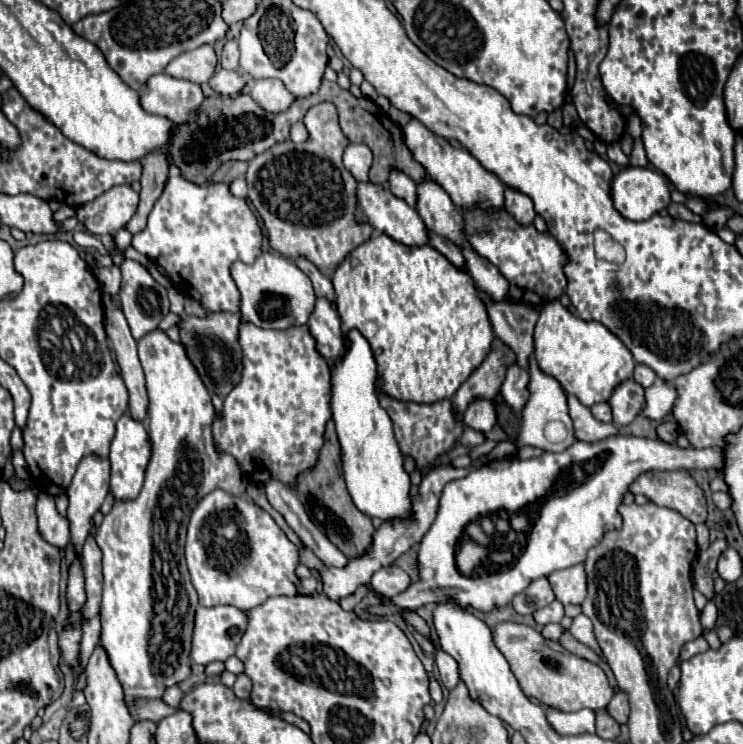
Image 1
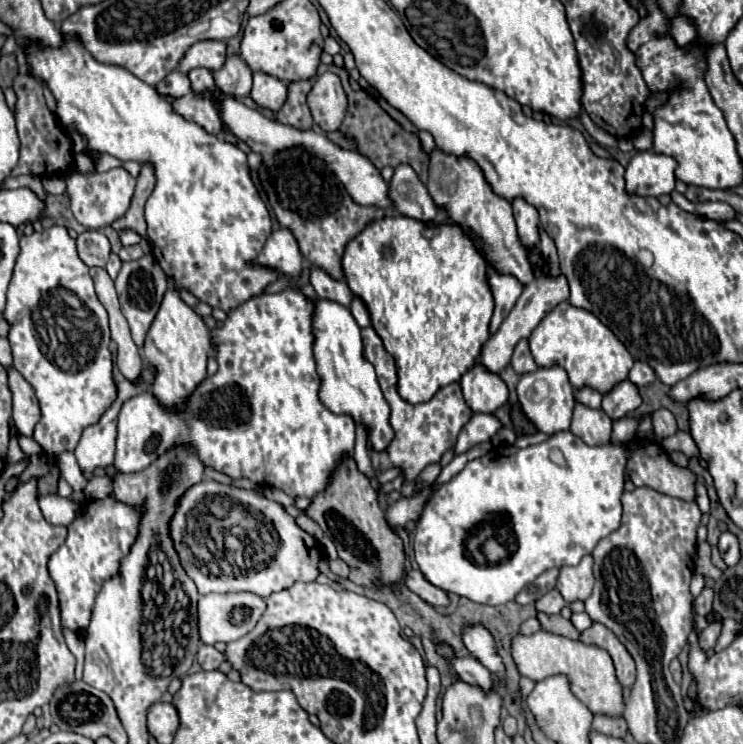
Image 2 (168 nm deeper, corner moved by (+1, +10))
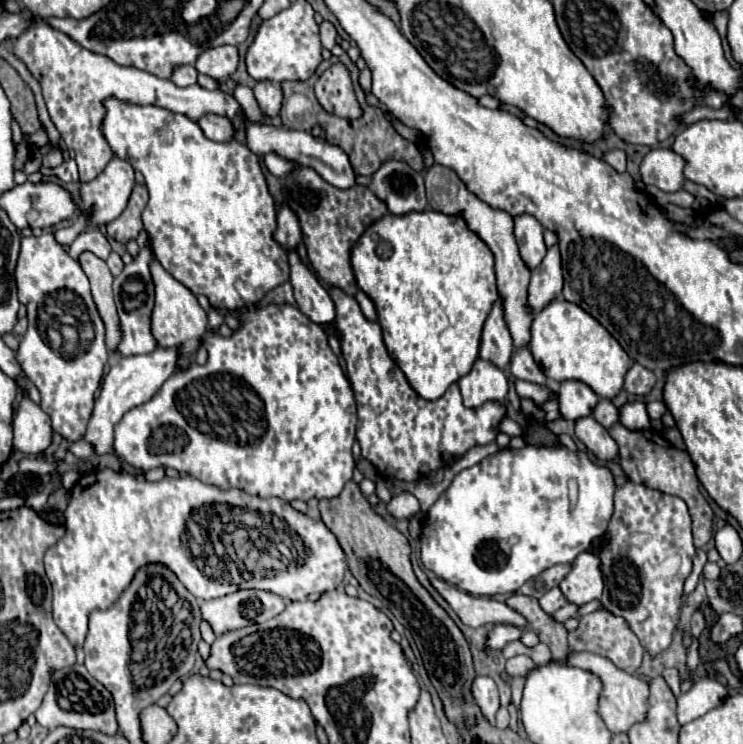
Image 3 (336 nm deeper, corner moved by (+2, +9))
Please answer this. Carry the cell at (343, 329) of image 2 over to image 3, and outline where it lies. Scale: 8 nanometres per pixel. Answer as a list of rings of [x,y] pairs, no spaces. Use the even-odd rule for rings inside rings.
[[[290,250],[288,262],[290,262],[290,284],[294,288],[294,298],[298,302],[300,312],[304,312],[312,322],[328,326],[334,320],[334,304],[326,288],[300,260],[296,250]]]

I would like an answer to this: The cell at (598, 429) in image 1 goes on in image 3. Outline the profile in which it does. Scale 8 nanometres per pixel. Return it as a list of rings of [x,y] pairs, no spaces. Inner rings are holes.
[[[592,416],[576,420],[576,436],[600,462],[610,462],[618,456],[618,444]]]

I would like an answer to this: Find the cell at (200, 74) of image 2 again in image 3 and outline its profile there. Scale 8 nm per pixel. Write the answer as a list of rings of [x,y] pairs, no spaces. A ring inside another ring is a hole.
[[[178,66],[172,70],[170,80],[176,86],[190,86],[190,84],[196,84],[196,76],[198,76],[198,72],[194,66]]]

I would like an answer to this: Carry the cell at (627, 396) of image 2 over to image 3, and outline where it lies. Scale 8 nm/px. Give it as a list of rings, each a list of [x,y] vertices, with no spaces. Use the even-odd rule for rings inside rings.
[[[600,400],[594,414],[596,422],[600,422],[604,428],[610,428],[614,422],[618,422],[618,408],[610,400]]]

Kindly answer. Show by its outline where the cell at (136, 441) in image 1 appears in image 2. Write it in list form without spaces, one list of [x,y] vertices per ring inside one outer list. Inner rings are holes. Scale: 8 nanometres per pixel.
[[[297,287],[295,289],[285,289],[281,293],[273,293],[273,295],[259,295],[253,297],[249,301],[245,301],[243,305],[235,307],[233,311],[227,313],[227,319],[221,327],[215,327],[215,347],[217,347],[217,363],[219,363],[219,371],[213,377],[207,377],[203,381],[203,385],[199,385],[199,389],[189,397],[187,401],[187,409],[181,413],[171,413],[167,409],[163,409],[155,397],[145,391],[139,393],[131,399],[127,399],[119,411],[119,423],[117,423],[117,453],[115,453],[115,469],[119,473],[137,473],[143,471],[147,465],[151,465],[151,461],[155,461],[159,455],[163,455],[171,445],[175,445],[175,441],[191,441],[191,445],[195,445],[199,459],[207,465],[213,467],[229,477],[247,477],[259,485],[271,485],[277,489],[283,489],[287,495],[295,497],[315,497],[315,493],[321,493],[327,485],[327,477],[331,475],[331,469],[335,469],[335,465],[339,463],[339,457],[345,457],[347,453],[353,453],[353,445],[355,445],[355,423],[351,421],[351,417],[343,417],[343,415],[335,415],[331,413],[325,405],[321,405],[317,393],[319,393],[319,375],[317,375],[317,367],[315,367],[315,357],[313,357],[313,343],[315,343],[315,335],[313,335],[313,315],[315,315],[315,305],[311,299],[307,299]]]

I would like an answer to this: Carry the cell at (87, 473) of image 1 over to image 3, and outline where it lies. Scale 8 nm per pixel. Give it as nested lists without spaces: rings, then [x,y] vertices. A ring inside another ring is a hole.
[[[156,348],[150,354],[120,358],[120,362],[116,362],[108,370],[108,374],[102,380],[100,398],[96,400],[96,406],[94,406],[92,418],[88,422],[86,436],[84,436],[84,440],[94,444],[96,454],[110,452],[110,448],[114,444],[114,426],[120,422],[120,418],[128,410],[148,402],[162,388],[162,384],[168,380],[168,376],[172,376],[176,372],[180,356],[182,356],[180,348]]]

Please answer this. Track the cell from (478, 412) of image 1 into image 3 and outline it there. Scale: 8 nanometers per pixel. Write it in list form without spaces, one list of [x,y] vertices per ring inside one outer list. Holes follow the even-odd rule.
[[[478,358],[472,370],[458,380],[458,386],[468,408],[478,408],[490,400],[504,400],[508,392],[504,372],[482,358]]]

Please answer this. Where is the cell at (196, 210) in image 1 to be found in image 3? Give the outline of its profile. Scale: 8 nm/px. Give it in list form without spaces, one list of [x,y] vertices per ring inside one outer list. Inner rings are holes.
[[[108,98],[104,104],[106,104],[106,118],[102,122],[102,132],[104,132],[110,148],[114,150],[114,154],[118,158],[122,158],[122,160],[128,160],[138,172],[142,172],[142,176],[146,180],[148,196],[150,196],[150,200],[148,200],[148,204],[146,204],[146,208],[142,212],[142,222],[144,222],[144,228],[146,228],[146,232],[150,236],[150,246],[152,246],[154,256],[158,258],[158,262],[176,280],[180,280],[196,296],[198,294],[204,294],[210,300],[210,304],[214,308],[220,308],[220,310],[236,310],[236,308],[254,304],[260,298],[264,298],[264,294],[270,292],[272,288],[280,286],[282,282],[288,282],[288,278],[290,278],[288,256],[286,256],[286,250],[274,240],[274,232],[276,232],[276,208],[274,208],[274,200],[272,200],[272,196],[268,192],[268,186],[266,186],[266,180],[264,180],[264,174],[262,174],[262,168],[260,168],[260,158],[246,144],[208,140],[204,136],[202,128],[198,126],[198,122],[186,118],[184,114],[176,114],[176,112],[158,108],[158,106],[134,106],[134,104],[120,102],[116,98]]]

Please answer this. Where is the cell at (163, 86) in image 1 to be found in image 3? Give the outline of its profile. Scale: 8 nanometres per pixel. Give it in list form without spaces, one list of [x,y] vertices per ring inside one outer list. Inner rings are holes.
[[[212,114],[212,118],[204,116],[198,120],[198,124],[204,130],[204,134],[214,142],[232,142],[234,140],[234,126],[232,126],[232,120],[226,116],[216,116],[216,114]]]

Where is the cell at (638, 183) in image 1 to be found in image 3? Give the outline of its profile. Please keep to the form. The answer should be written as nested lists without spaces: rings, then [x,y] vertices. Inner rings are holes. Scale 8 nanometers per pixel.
[[[654,148],[650,150],[642,164],[640,176],[644,184],[654,184],[664,192],[676,192],[684,186],[684,170],[686,160],[670,148]]]

